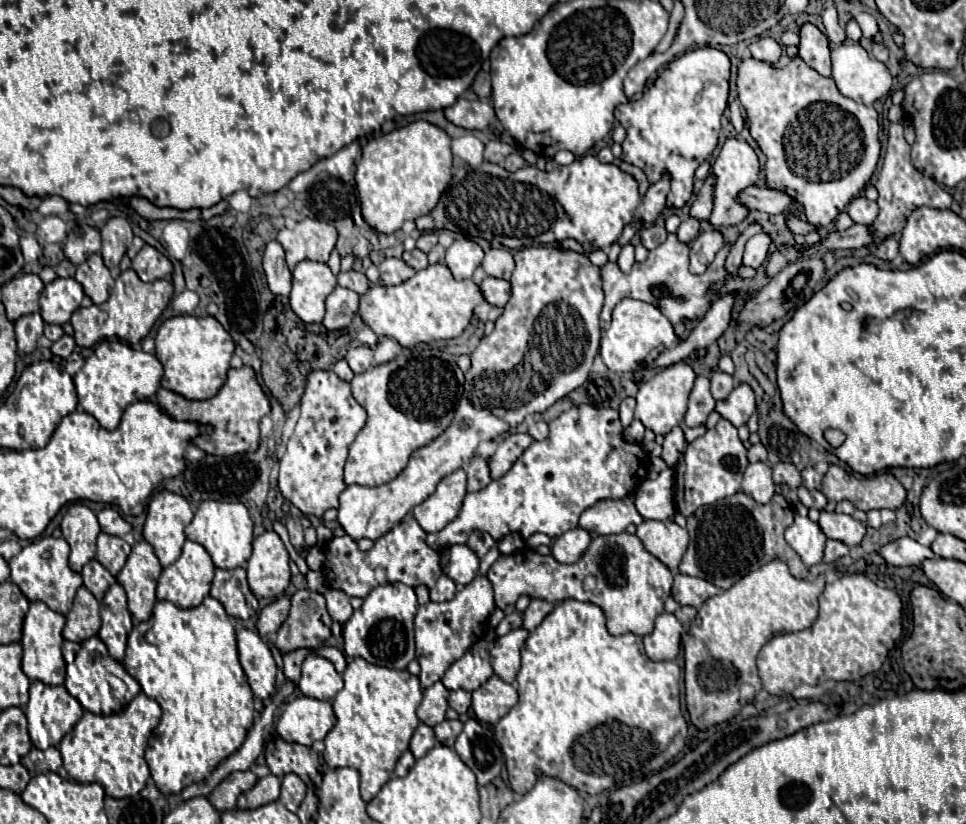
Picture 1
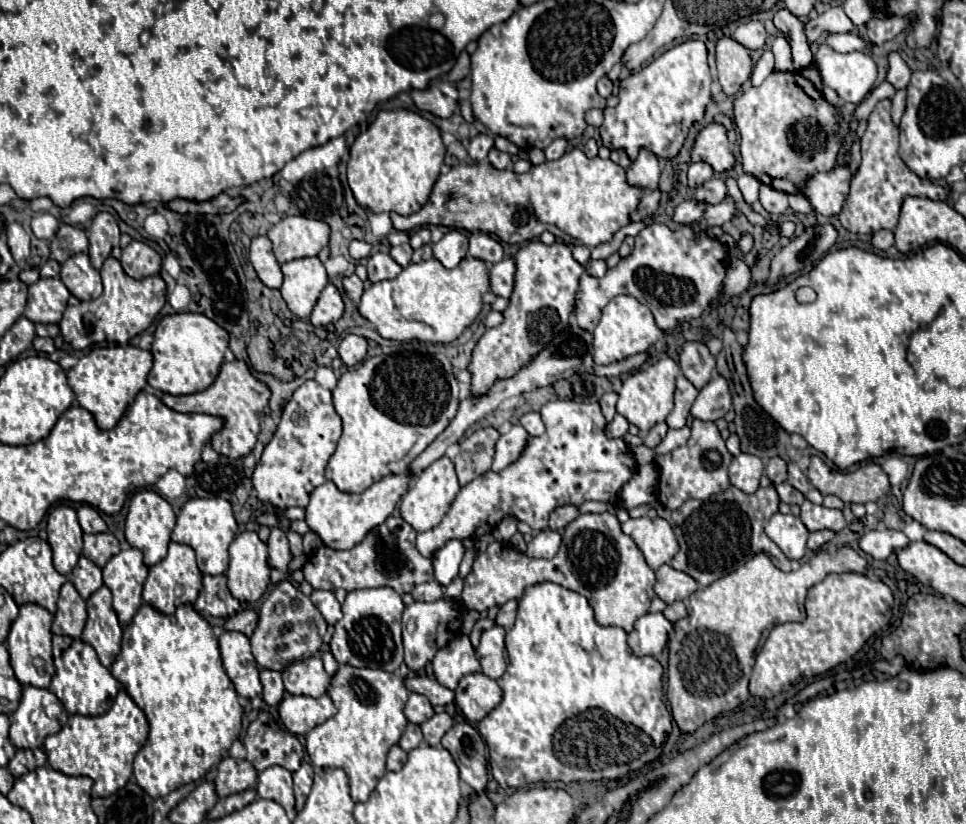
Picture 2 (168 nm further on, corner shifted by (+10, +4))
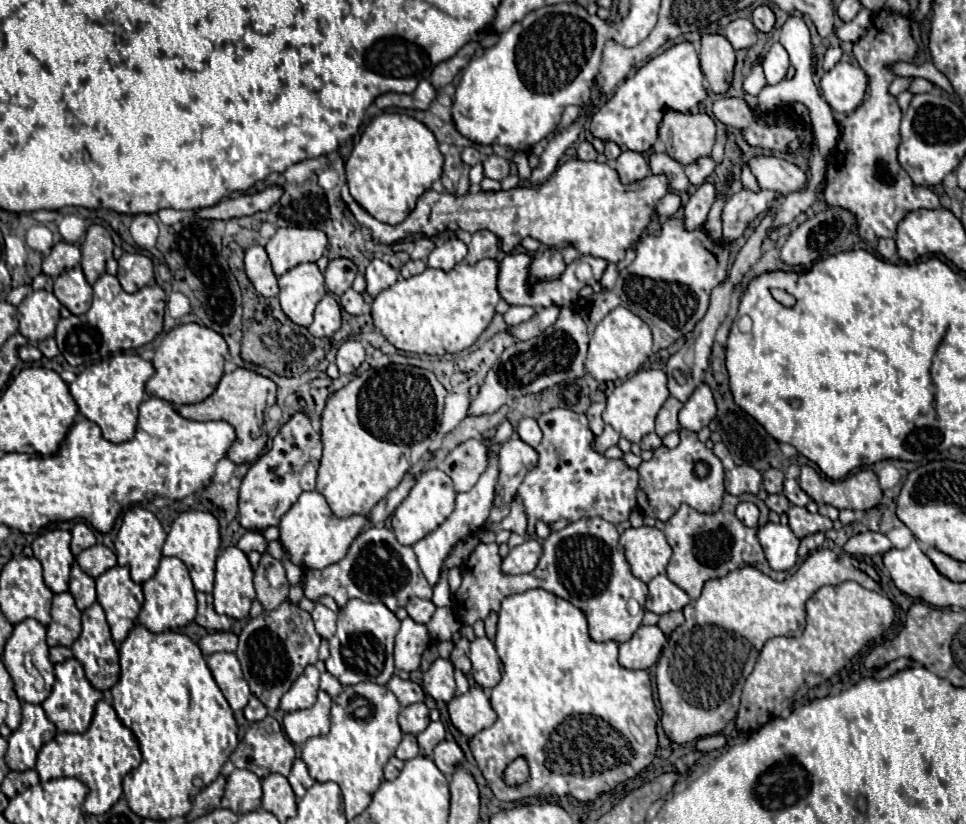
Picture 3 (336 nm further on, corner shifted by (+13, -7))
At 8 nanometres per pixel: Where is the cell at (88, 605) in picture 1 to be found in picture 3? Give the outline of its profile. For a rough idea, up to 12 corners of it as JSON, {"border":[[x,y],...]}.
{"border":[[70,592],[54,594],[50,646],[72,646],[80,610]]}

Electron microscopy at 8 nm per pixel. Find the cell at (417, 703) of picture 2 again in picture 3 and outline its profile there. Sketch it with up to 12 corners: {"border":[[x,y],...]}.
{"border":[[424,702],[404,706],[398,724],[404,734],[420,734],[430,724]]}

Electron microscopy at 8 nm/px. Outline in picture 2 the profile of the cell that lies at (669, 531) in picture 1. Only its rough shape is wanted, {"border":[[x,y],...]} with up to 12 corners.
{"border":[[661,517],[629,519],[621,527],[649,567],[669,563],[679,549]]}

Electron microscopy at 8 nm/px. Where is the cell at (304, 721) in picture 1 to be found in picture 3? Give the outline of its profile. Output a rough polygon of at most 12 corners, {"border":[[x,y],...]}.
{"border":[[332,698],[312,708],[288,712],[284,732],[294,744],[330,730]]}

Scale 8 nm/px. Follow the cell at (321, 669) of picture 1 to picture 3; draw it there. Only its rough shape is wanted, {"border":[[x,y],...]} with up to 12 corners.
{"border":[[308,666],[282,696],[284,712],[316,702],[320,672]]}

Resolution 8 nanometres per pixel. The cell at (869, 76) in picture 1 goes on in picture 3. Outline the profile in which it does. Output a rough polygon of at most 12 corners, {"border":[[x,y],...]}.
{"border":[[838,62],[822,76],[824,100],[838,114],[864,100],[864,70]]}

